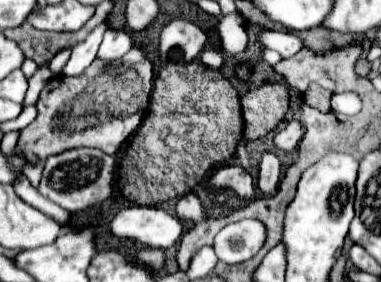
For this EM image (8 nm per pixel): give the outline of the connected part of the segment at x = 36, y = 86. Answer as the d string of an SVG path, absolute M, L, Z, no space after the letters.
M38 67L38 71L28 79L28 93L26 93L26 99L24 99L24 105L32 105L36 103L38 95L40 95L40 89L54 77L52 71L48 71L48 67Z

